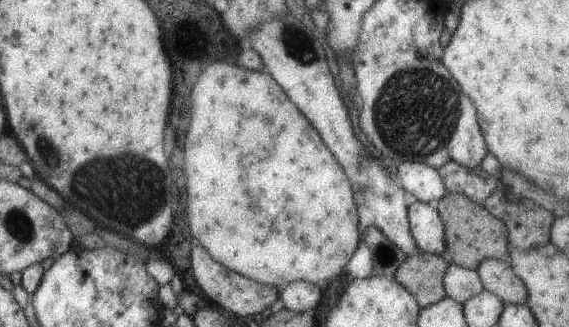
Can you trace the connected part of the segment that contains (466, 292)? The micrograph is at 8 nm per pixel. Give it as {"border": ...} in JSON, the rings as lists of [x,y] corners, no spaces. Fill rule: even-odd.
{"border":[[[452,261],[447,267],[443,286],[446,298],[453,299],[461,305],[471,297],[475,297],[475,295],[484,291],[484,286],[477,270],[465,269],[465,267],[455,265]]]}

